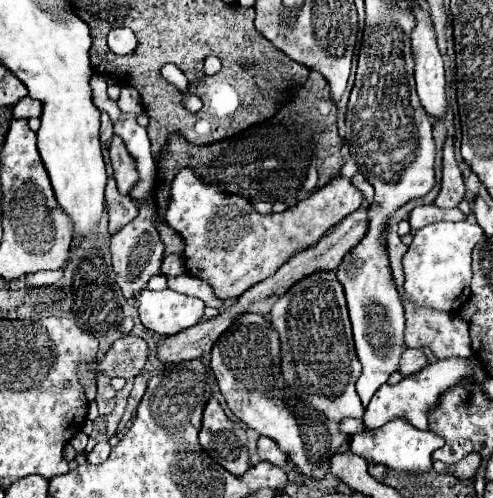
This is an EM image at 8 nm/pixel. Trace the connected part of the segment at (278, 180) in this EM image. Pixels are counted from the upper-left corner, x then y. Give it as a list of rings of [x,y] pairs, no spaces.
[[[313,70],[309,80],[297,90],[297,96],[283,104],[277,116],[249,128],[239,136],[209,146],[193,146],[181,136],[171,136],[163,152],[163,160],[157,166],[159,184],[155,184],[155,198],[159,212],[165,212],[171,180],[185,166],[195,170],[201,180],[215,180],[231,194],[243,194],[249,200],[279,200],[293,206],[307,198],[303,182],[307,178],[307,170],[313,166],[313,156],[315,162],[319,162],[319,184],[327,184],[331,178],[339,176],[343,166],[343,144],[345,142],[337,132],[337,106],[329,96],[329,84],[319,72]]]

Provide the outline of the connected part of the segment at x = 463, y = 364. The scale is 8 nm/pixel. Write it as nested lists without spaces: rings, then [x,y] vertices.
[[[451,357],[428,364],[421,372],[405,378],[397,386],[389,386],[389,384],[381,386],[377,390],[377,394],[373,396],[373,400],[369,402],[369,408],[365,408],[363,422],[369,430],[373,430],[373,428],[381,428],[381,424],[387,424],[389,420],[393,420],[393,416],[405,416],[405,420],[409,420],[409,424],[413,424],[417,430],[425,430],[427,412],[437,404],[439,396],[445,390],[449,390],[451,386],[455,386],[457,382],[461,382],[465,376],[471,376],[471,372],[473,370],[468,361],[461,357]]]

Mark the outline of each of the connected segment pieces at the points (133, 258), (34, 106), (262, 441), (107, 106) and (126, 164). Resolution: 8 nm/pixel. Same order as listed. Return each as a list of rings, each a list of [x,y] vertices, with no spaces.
[[[141,204],[139,206],[139,216],[111,238],[111,262],[113,262],[113,270],[115,270],[115,280],[117,280],[121,292],[127,300],[135,298],[137,292],[145,290],[147,282],[155,274],[161,272],[165,246],[159,238],[159,232],[157,232],[155,224],[153,224],[153,218],[155,218],[153,208],[147,206],[147,204]]]
[[[25,96],[13,106],[13,118],[37,118],[41,114],[41,102]]]
[[[259,436],[259,440],[257,440],[257,452],[259,452],[261,460],[267,460],[267,462],[279,466],[279,468],[283,468],[287,464],[287,456],[279,450],[279,446],[271,438]]]
[[[93,76],[91,78],[91,88],[93,88],[93,102],[95,102],[95,106],[101,112],[107,112],[113,122],[117,122],[119,116],[121,116],[121,112],[119,112],[117,102],[109,100],[109,96],[107,96],[107,84],[105,84],[103,76]]]
[[[113,136],[111,146],[109,146],[109,154],[111,154],[113,170],[115,170],[117,188],[121,194],[129,194],[131,188],[137,184],[137,166],[119,136]]]

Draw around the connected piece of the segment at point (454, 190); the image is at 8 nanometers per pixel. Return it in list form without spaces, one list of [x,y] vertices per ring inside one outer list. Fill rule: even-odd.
[[[447,138],[443,148],[443,182],[435,204],[441,208],[457,208],[463,196],[465,196],[465,184],[463,184],[461,168],[453,154],[453,140]]]

